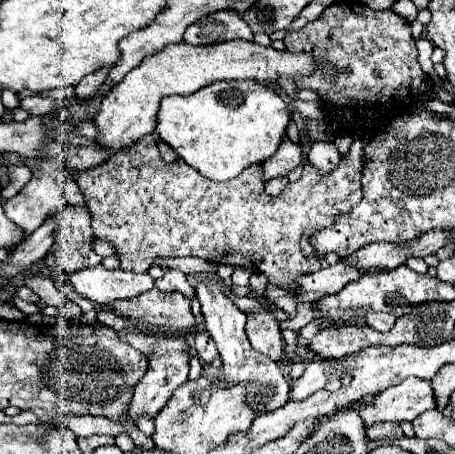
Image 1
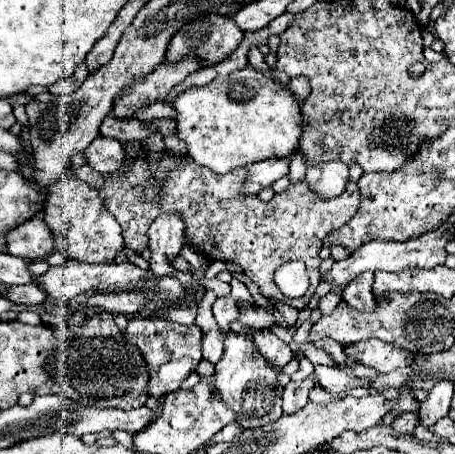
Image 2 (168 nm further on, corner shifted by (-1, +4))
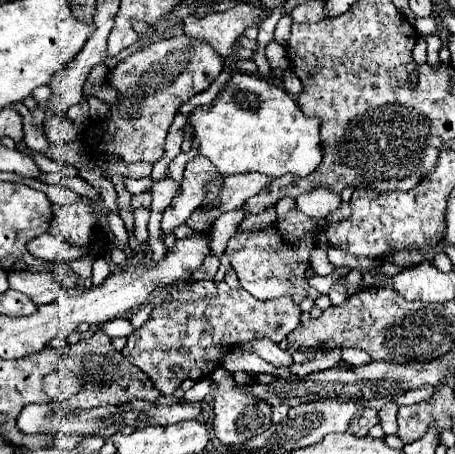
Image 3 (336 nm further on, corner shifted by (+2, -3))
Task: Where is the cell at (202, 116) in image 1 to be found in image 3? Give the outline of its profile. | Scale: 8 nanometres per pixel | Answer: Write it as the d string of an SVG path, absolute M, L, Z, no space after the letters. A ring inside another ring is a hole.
M235 72L219 96L205 106L195 108L189 114L191 138L197 140L197 154L209 158L221 176L261 172L269 178L279 178L287 172L295 176L309 176L321 164L321 138L319 138L319 120L307 118L293 96L289 96L281 86L269 82L263 76Z

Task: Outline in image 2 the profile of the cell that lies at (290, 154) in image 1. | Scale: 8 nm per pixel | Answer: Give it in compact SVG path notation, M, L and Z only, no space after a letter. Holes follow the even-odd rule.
M276 159L276 161L258 161L246 167L246 183L242 187L244 195L256 195L254 191L260 191L264 187L270 187L280 177L288 175L290 159Z

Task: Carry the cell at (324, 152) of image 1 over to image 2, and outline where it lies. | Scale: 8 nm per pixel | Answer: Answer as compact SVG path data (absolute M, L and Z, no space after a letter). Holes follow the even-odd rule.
M330 161L324 165L308 167L306 183L322 199L338 197L344 193L348 183L348 165L340 161Z

